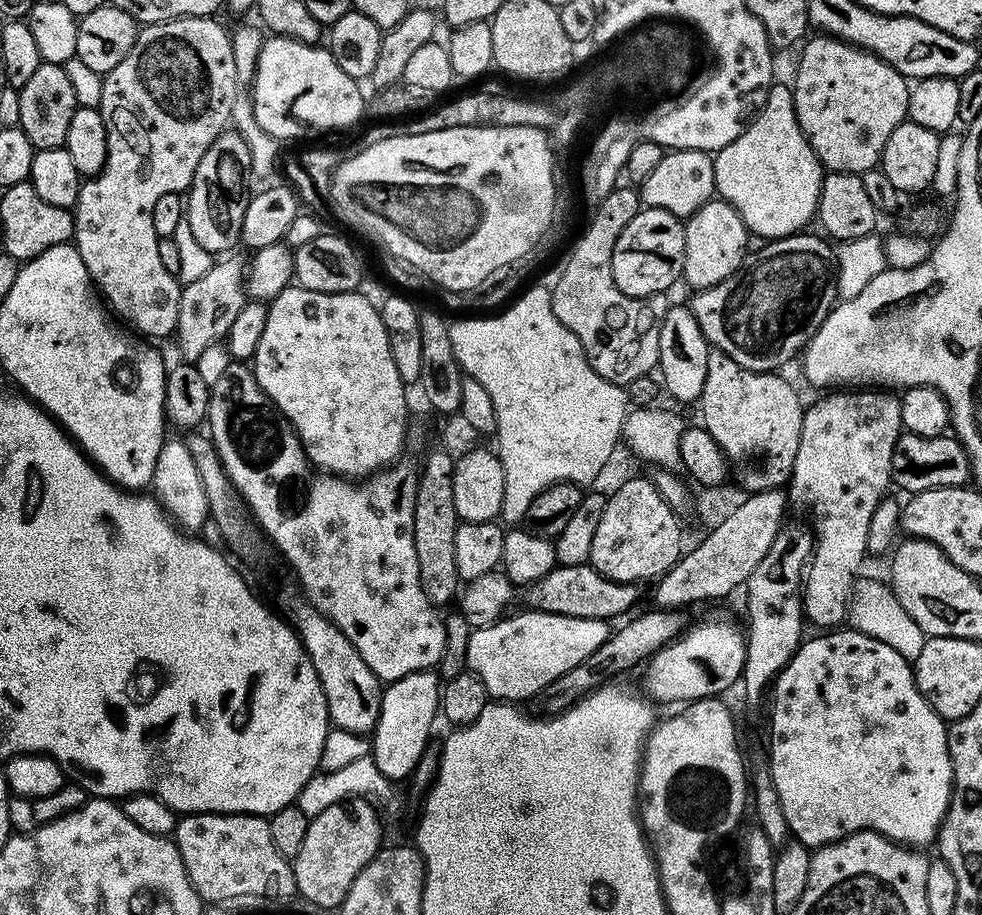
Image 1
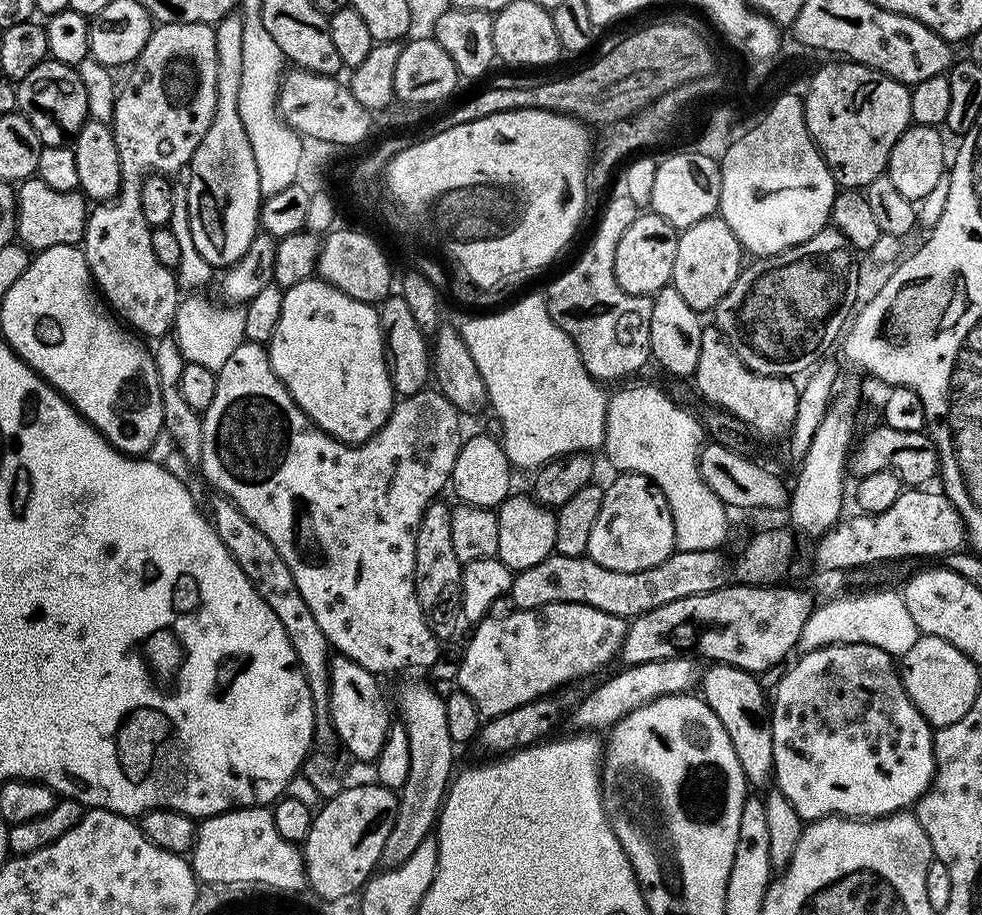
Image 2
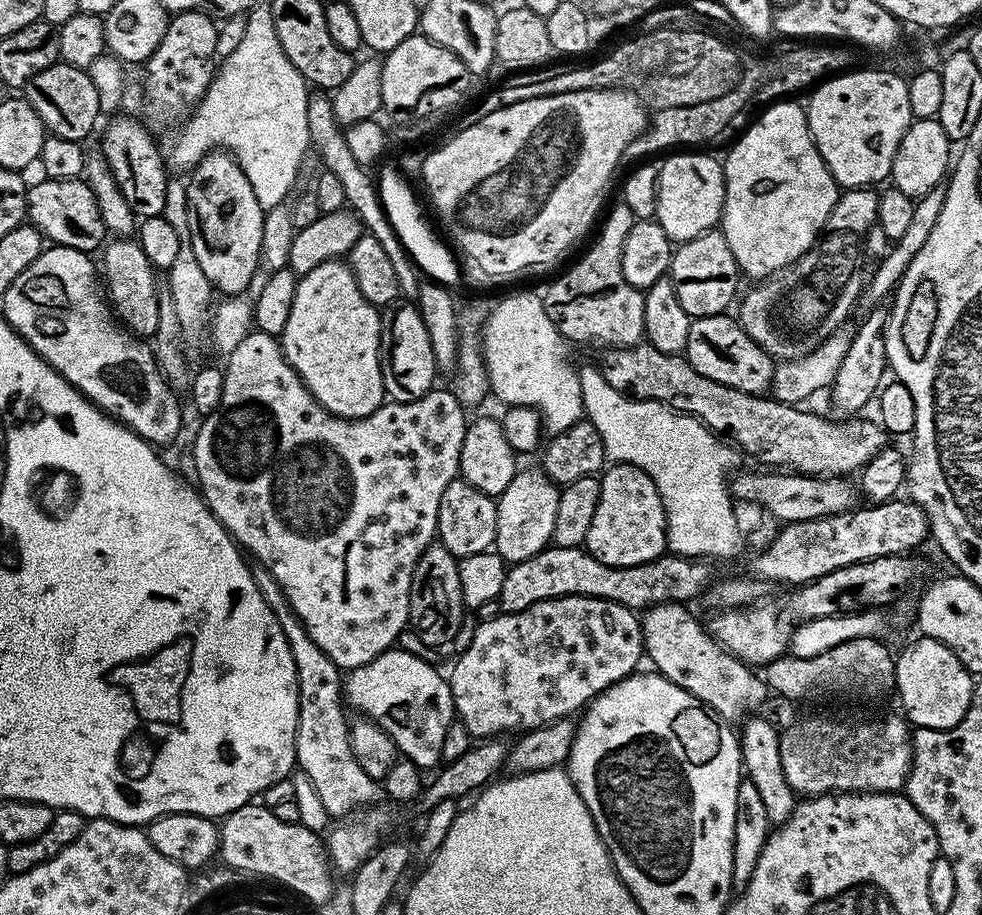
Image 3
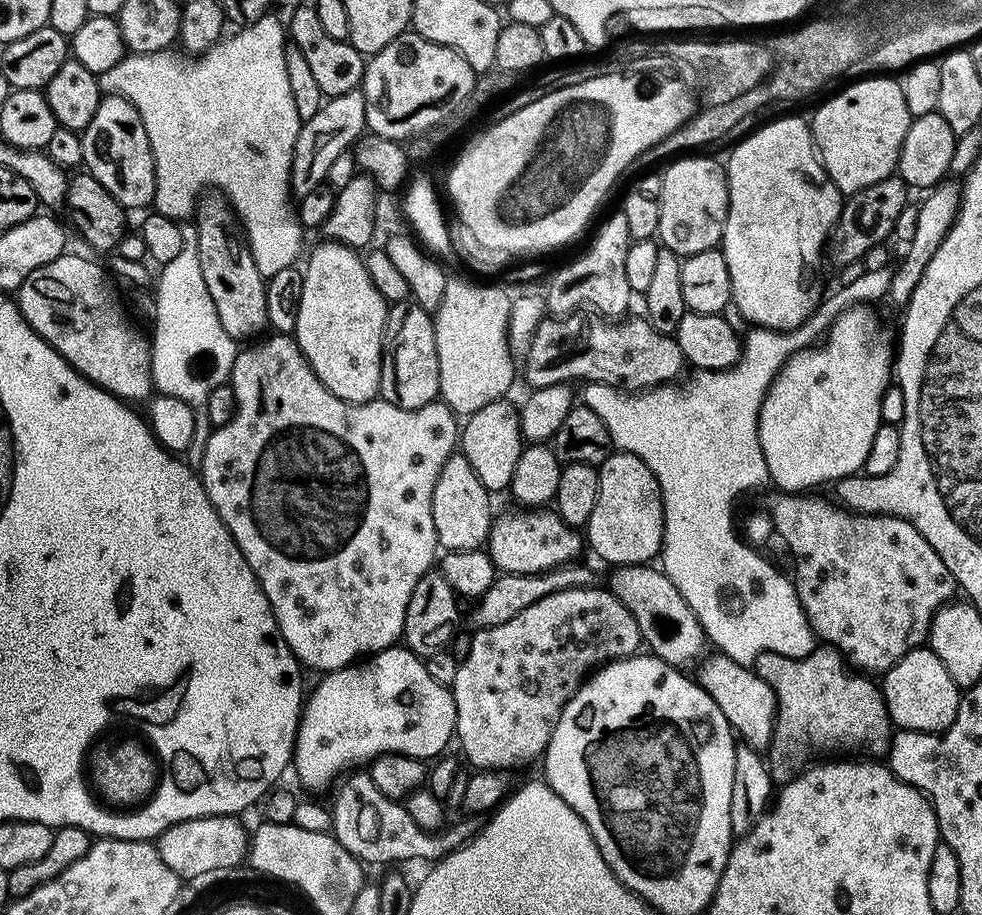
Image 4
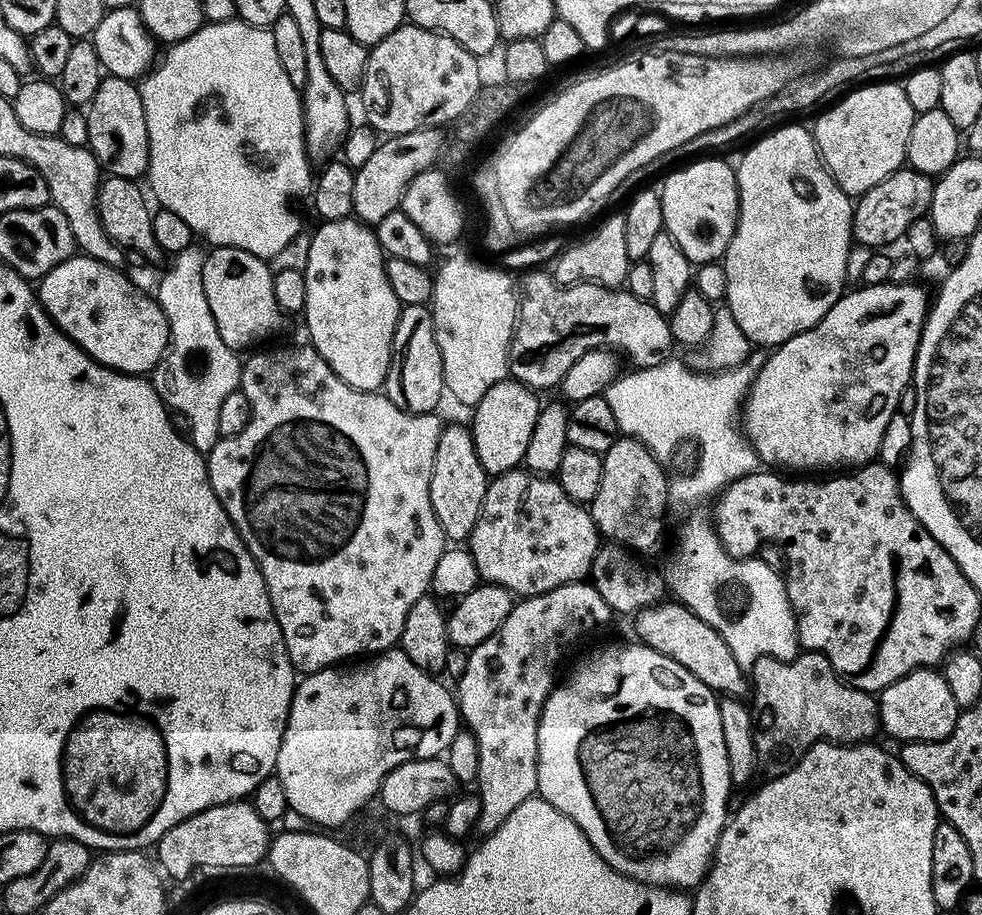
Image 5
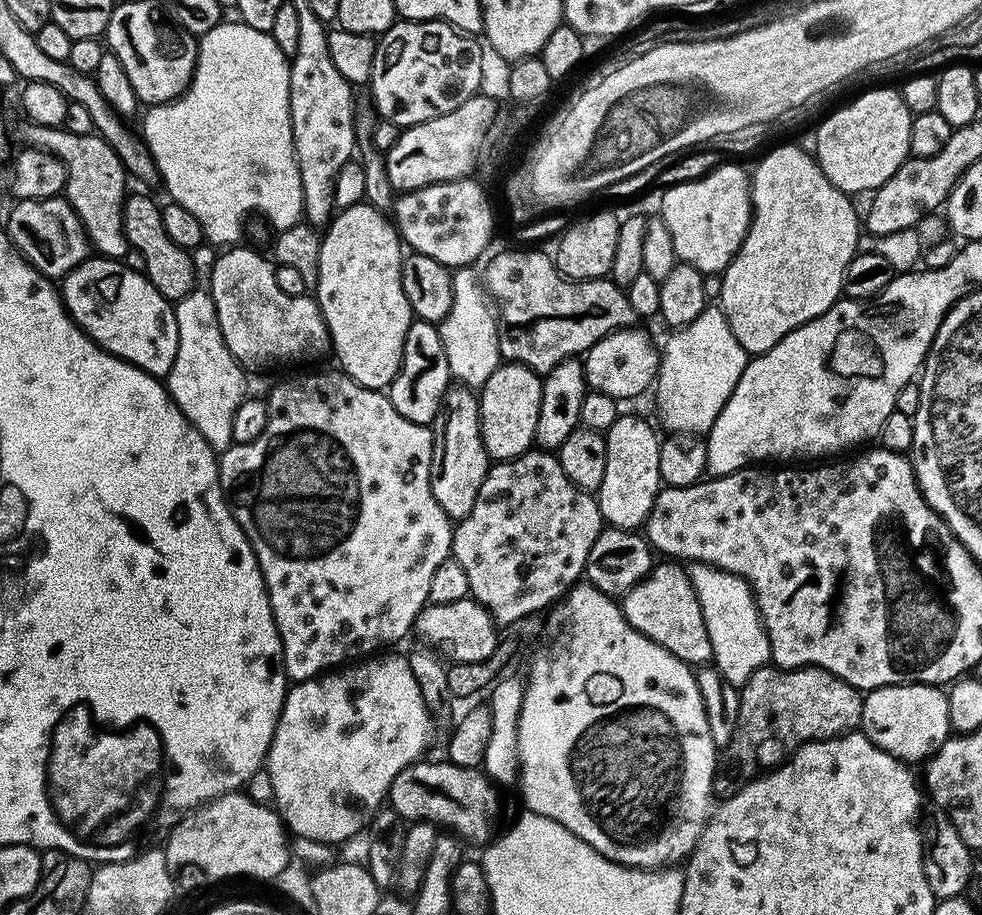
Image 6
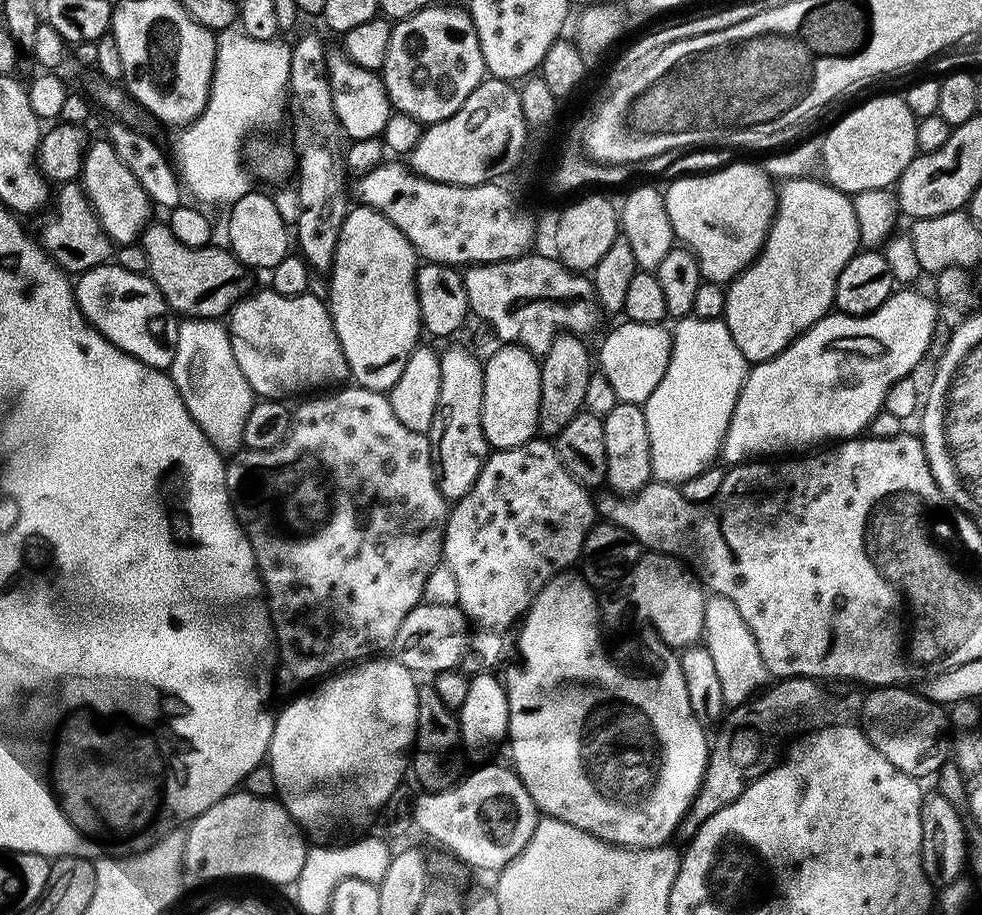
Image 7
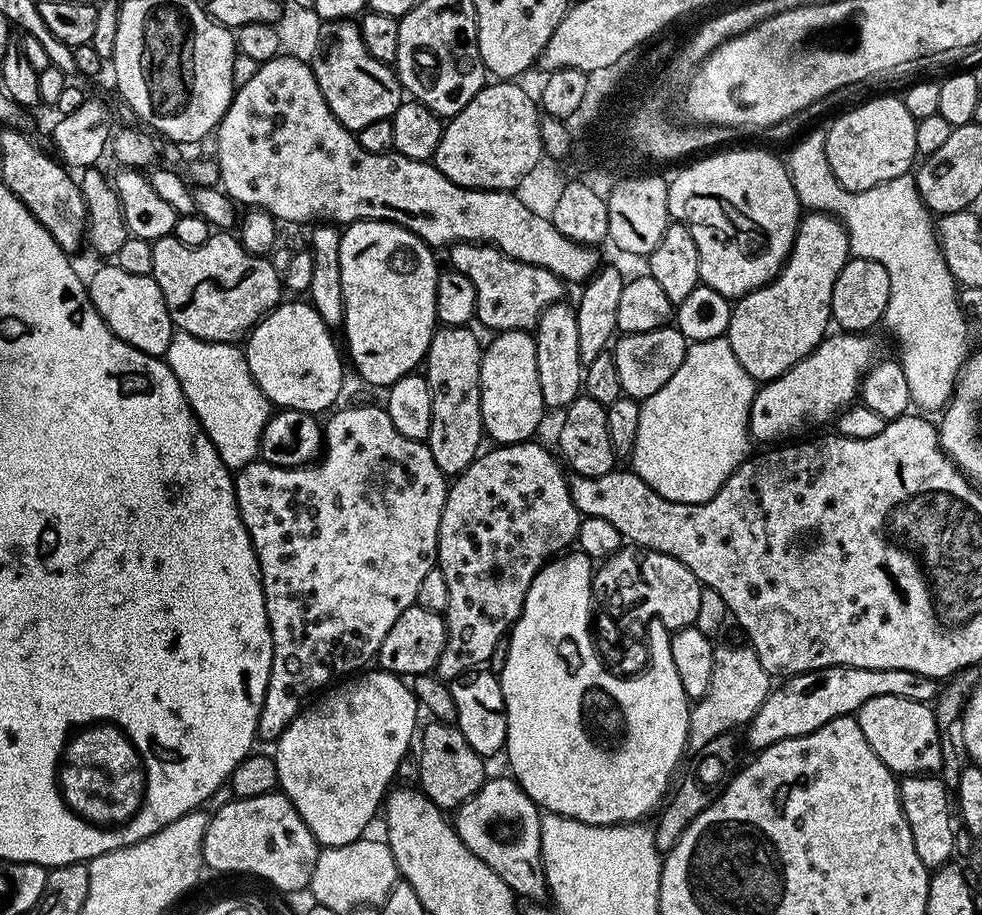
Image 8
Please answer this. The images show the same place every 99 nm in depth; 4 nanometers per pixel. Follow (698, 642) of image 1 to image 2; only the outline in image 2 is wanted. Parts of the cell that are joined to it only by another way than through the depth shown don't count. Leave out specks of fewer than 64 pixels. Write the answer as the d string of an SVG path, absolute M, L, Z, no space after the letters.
M684 656L668 658L662 661L650 661L634 666L627 665L622 671L612 675L592 692L587 691L578 705L568 714L571 731L574 732L599 732L598 730L611 729L628 713L640 709L658 697L681 695L695 687L698 674L694 672L693 664L684 659Z

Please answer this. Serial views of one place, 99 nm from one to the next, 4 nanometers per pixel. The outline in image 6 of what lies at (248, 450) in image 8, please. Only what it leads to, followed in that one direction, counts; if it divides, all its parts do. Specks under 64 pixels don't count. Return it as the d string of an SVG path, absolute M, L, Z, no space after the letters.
M211 291L188 292L181 300L175 301L174 307L178 322L178 354L174 358L174 366L168 371L166 387L172 401L181 408L187 420L219 454L233 445L234 414L246 398L246 372L234 354L230 354L222 338Z

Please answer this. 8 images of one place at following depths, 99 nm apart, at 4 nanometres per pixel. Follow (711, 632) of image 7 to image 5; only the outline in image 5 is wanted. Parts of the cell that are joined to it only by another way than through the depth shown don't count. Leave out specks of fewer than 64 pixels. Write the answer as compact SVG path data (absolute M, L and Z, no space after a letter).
M692 516L681 526L676 552L668 556L668 584L680 595L679 601L710 625L741 662L763 656L783 657L784 639L790 636L785 577L760 559L731 556L724 549L713 521L704 516Z

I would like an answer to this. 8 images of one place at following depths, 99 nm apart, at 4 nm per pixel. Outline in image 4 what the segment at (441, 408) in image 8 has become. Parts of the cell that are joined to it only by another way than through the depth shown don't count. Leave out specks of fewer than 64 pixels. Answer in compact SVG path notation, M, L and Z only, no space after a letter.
M453 454L446 466L442 466L442 474L438 474L432 495L437 545L444 552L484 548L494 519L491 499L493 497L488 488L482 486L478 474L474 474L474 466L470 466L470 462L462 454Z

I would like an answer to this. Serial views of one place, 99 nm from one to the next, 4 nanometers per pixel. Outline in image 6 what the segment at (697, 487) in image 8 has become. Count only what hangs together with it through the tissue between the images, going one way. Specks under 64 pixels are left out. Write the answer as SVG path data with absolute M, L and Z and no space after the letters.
M716 304L705 305L694 322L675 329L670 335L662 346L654 383L660 418L674 434L707 433L738 384L750 354L735 338L724 312Z

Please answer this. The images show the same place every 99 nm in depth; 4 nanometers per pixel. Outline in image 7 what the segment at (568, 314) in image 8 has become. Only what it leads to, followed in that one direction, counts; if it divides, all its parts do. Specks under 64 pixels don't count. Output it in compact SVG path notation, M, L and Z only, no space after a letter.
M561 334L554 338L550 350L540 360L540 422L539 431L545 437L554 438L584 407L586 382L594 374L594 356L588 353L581 337L576 334Z

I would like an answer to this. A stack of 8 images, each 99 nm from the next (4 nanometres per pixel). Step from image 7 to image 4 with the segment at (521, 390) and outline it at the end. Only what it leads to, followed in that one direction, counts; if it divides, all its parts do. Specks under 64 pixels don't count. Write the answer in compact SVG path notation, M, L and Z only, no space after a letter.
M499 399L489 402L488 405L482 406L480 410L469 415L466 422L468 425L463 425L462 431L458 436L458 444L462 449L462 455L468 459L470 466L474 466L474 474L478 474L478 478L482 482L482 486L486 486L489 493L497 494L509 487L514 478L514 466L518 466L518 458L521 452L526 447L526 441L520 431L520 414L515 404L507 404L507 399Z

